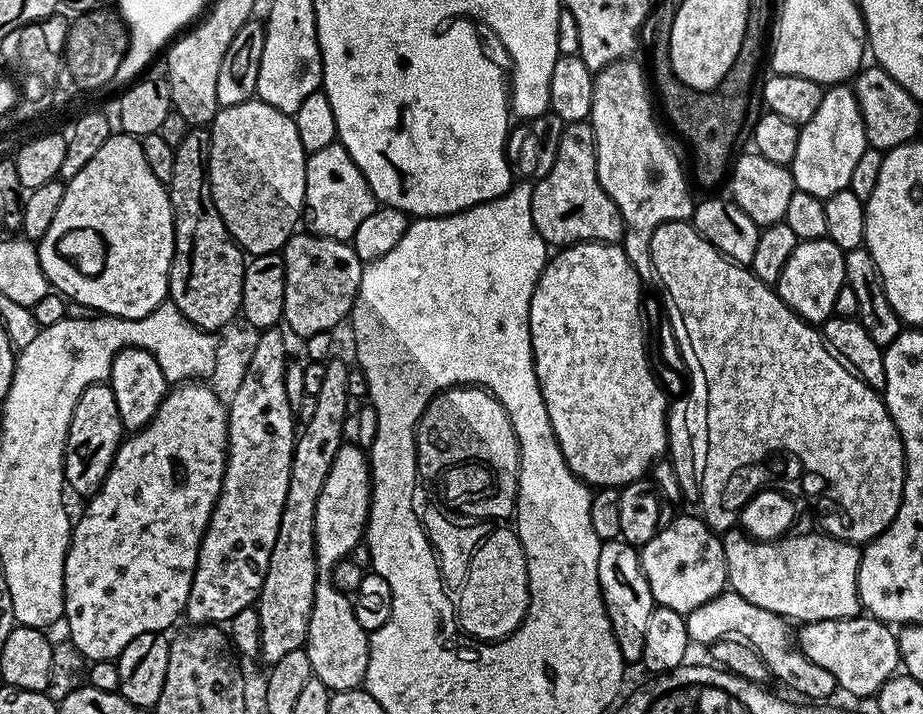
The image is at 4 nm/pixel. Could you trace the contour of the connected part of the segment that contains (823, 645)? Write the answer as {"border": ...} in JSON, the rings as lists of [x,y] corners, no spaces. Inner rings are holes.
{"border":[[[861,614],[850,618],[810,620],[801,623],[799,628],[795,633],[796,645],[814,666],[822,666],[822,670],[831,674],[841,693],[875,697],[880,687],[897,675],[901,667],[897,633],[874,616]]]}

